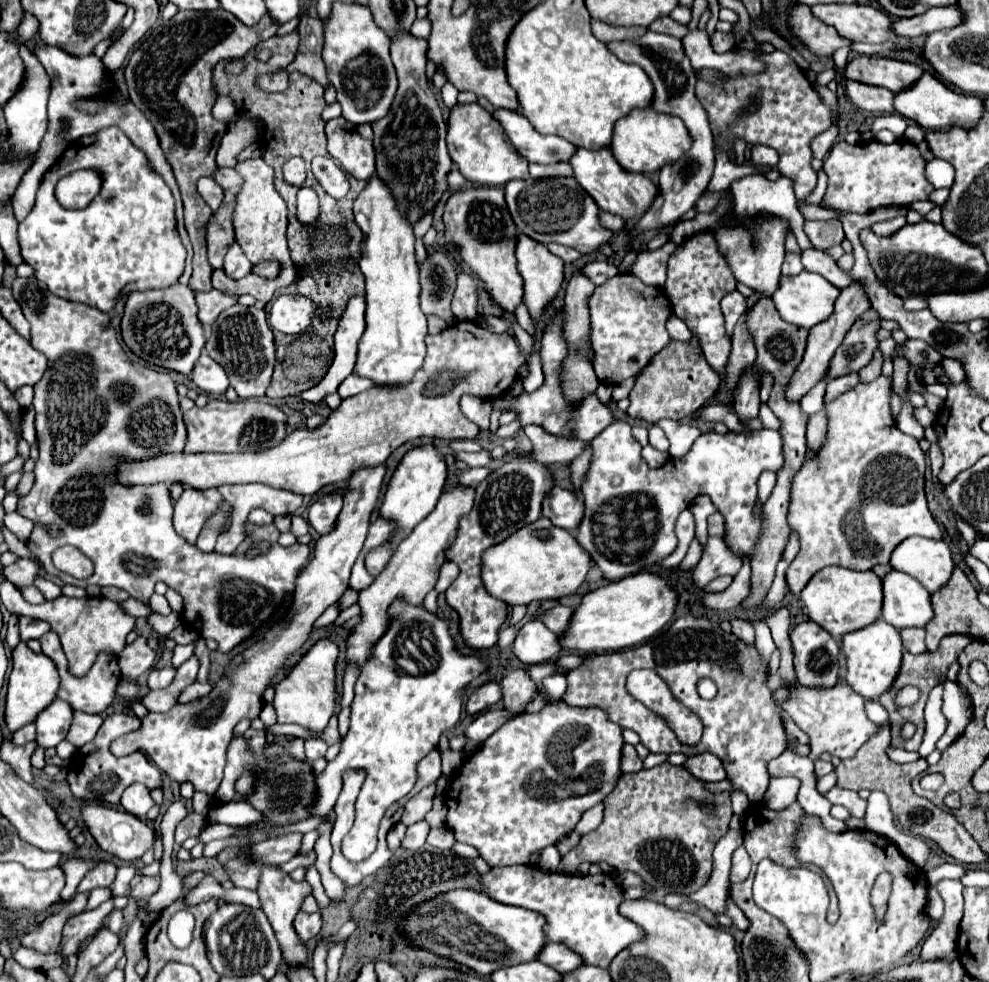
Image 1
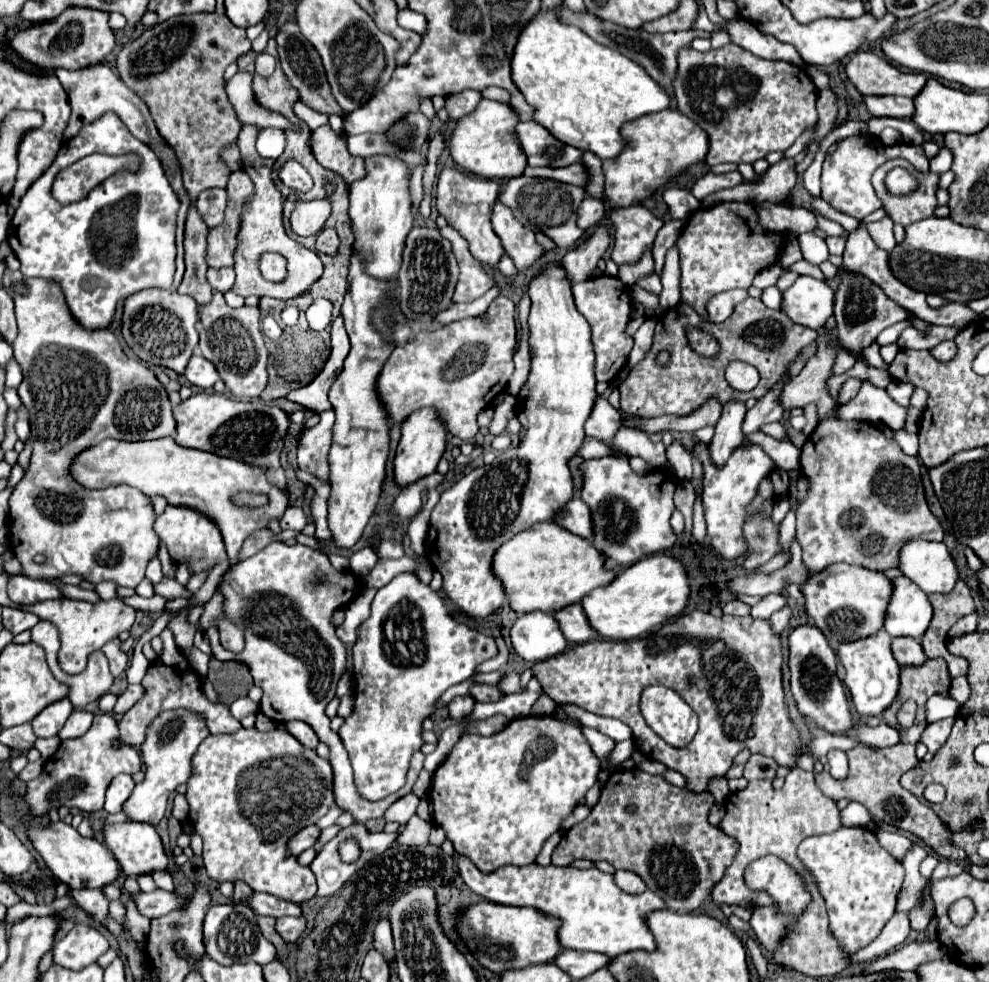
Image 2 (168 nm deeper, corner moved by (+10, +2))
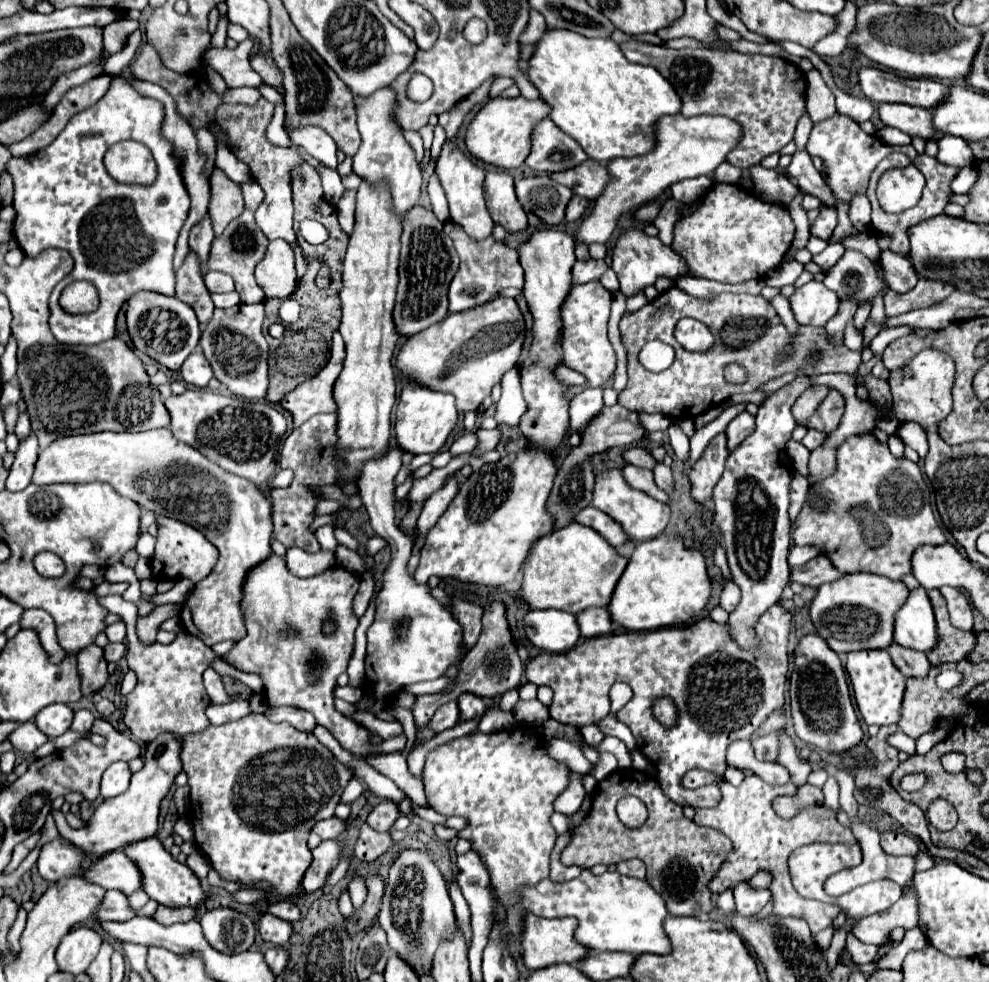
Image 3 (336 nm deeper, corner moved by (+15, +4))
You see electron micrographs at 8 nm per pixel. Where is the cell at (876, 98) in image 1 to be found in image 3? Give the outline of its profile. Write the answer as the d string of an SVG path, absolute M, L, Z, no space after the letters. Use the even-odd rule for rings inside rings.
M879 104L879 116L883 124L899 128L911 138L933 140L937 134L933 126L933 112L925 108L913 108L905 104Z

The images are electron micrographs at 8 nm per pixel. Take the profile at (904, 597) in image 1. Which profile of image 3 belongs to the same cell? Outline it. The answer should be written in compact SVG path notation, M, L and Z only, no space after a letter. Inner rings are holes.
M923 588L911 590L909 600L897 612L895 642L905 648L919 650L919 652L929 652L937 646L939 642L937 622L935 622L929 596Z

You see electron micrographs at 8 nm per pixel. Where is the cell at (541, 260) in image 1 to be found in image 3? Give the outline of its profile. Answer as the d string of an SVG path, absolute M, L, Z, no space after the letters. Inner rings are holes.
M487 172L483 188L487 210L493 222L503 224L507 232L519 232L527 228L527 216L517 202L513 176L509 172Z

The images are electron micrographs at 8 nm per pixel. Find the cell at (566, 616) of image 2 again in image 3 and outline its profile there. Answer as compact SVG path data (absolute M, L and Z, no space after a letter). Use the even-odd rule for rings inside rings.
M589 608L581 612L579 616L581 622L581 634L583 638L593 638L593 636L603 636L613 632L615 624L611 620L611 614L607 608Z

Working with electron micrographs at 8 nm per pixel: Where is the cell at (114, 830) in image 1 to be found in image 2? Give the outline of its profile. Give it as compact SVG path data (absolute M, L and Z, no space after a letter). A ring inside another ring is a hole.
M104 824L102 836L126 876L138 876L152 870L166 870L168 866L168 858L164 854L160 836L152 824Z

